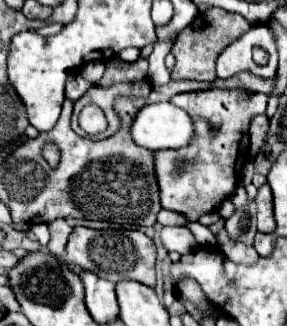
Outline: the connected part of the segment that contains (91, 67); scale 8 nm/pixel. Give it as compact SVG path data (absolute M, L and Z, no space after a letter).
M91 61L86 63L81 69L82 75L90 81L90 83L97 83L105 72L105 63L103 61Z

